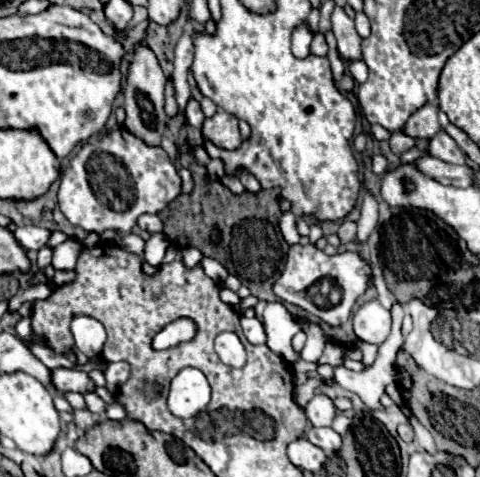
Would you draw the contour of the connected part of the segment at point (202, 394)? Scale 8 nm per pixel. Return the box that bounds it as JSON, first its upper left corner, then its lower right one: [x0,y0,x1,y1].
[167,367,211,419]

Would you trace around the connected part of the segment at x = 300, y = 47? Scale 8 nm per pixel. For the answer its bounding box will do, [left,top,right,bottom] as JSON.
[293,23,313,59]

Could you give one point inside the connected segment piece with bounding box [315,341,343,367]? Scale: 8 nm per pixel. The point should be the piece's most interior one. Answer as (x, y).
(332, 356)

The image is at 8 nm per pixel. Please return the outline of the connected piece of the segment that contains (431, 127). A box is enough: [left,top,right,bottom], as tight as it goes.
[403,105,441,139]

